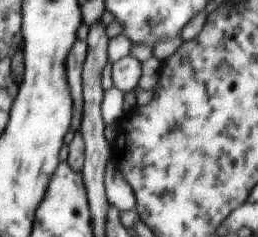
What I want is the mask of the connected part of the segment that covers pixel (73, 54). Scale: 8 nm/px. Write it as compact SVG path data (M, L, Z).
M85 41L74 42L69 54L65 57L65 82L69 86L69 96L72 99L72 121L69 131L79 129L83 112L83 97L81 92L81 67L84 63L87 43Z

